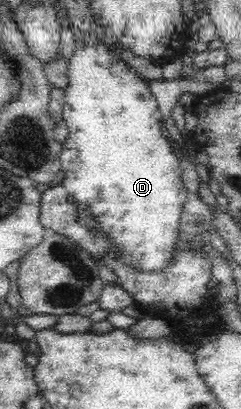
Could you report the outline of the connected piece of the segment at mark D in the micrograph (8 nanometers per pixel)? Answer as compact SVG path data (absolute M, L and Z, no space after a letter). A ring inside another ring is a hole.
M89 36L87 40L79 42L75 52L73 52L73 58L69 60L69 86L65 88L64 91L64 107L63 107L63 118L67 122L67 127L69 127L69 136L66 142L62 145L62 152L60 155L60 169L63 172L63 181L55 186L49 187L42 193L40 204L39 204L39 220L45 228L51 228L53 232L59 233L60 235L66 236L68 239L76 242L98 263L104 264L105 258L109 256L112 252L117 253L118 261L124 262L131 269L135 270L145 270L147 273L159 272L163 269L167 269L169 262L173 260L173 253L175 252L175 247L180 239L182 239L183 233L180 230L180 216L183 205L188 202L189 191L183 183L183 178L181 176L181 170L179 170L179 162L173 154L172 147L168 142L167 135L162 134L162 124L163 119L161 113L158 109L158 104L156 98L149 91L149 87L145 86L146 81L141 80L137 76L135 70L127 68L125 62L121 62L117 58L115 52L109 52L107 44L99 42L99 36ZM79 210L89 210L93 214L97 226L95 228L87 228L82 226L77 221L77 212Z

